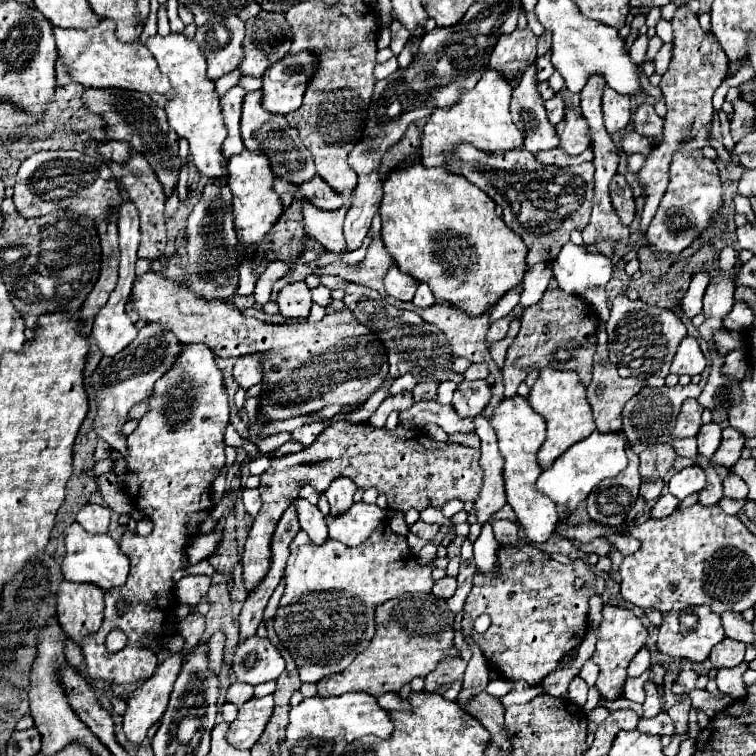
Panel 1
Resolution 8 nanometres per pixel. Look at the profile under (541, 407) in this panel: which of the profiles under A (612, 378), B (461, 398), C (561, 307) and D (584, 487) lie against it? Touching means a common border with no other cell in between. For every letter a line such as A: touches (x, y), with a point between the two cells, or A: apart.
A: touches (590, 408)
B: apart
C: touches (566, 370)
D: touches (569, 447)

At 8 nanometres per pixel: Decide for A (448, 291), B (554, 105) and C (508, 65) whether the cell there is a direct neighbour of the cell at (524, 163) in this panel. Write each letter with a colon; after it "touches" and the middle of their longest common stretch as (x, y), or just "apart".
A: touches (471, 183)
B: apart
C: apart

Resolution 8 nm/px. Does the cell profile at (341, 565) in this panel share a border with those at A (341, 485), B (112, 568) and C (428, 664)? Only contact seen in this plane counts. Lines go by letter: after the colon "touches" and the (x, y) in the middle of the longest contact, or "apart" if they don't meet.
A: apart
B: apart
C: touches (374, 630)

